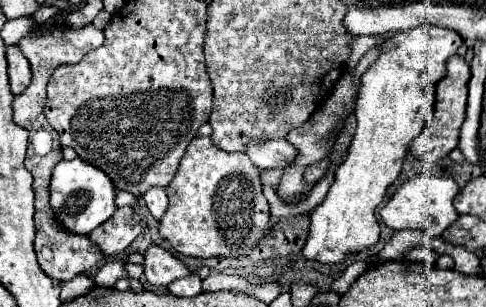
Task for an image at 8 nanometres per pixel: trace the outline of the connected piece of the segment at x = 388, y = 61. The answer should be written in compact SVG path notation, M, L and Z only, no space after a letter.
M425 23L415 29L399 31L381 45L381 53L379 53L377 61L373 65L369 65L369 69L361 77L361 89L359 89L357 107L355 107L357 129L355 129L353 141L349 145L347 159L337 169L335 181L333 181L329 193L325 195L323 203L311 211L311 229L309 229L307 243L303 247L303 255L307 259L319 261L323 265L337 265L337 263L343 263L349 255L369 251L377 245L377 241L381 237L381 227L377 223L375 209L383 201L387 187L401 173L401 165L407 155L407 143L413 141L421 133L425 117L431 115L437 81L445 75L445 63L449 57L453 57L457 53L461 43L463 43L463 39L457 31Z

